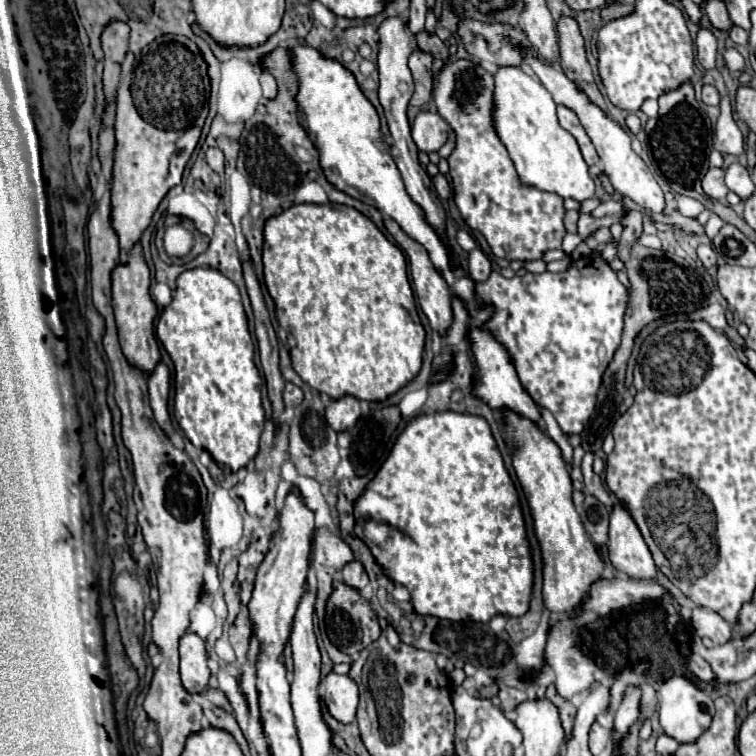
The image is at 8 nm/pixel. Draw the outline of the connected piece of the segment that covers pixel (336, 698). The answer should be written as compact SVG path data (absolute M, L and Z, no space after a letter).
M329 673L321 685L321 697L327 705L331 717L347 725L355 721L355 711L359 705L359 689L347 675Z

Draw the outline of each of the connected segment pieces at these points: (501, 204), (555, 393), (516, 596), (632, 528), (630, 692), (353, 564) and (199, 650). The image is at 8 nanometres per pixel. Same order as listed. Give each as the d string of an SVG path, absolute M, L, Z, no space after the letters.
M459 59L443 67L433 91L439 115L457 133L455 151L449 155L453 199L463 221L479 231L495 257L535 261L545 251L559 249L565 237L563 197L523 185L513 161L493 127L493 75L473 61Z
M589 255L573 261L563 273L525 273L523 277L505 279L501 273L493 271L487 281L475 283L475 299L495 309L493 315L483 323L483 329L489 331L513 355L521 385L527 389L533 401L553 413L565 435L581 433L595 409L603 371L621 343L627 289L619 283L613 269L603 261L601 255Z
M443 411L435 415L417 415L405 431L397 437L391 455L383 463L376 476L367 484L363 493L355 500L355 533L359 539L363 539L369 549L373 551L375 559L383 567L385 575L391 577L395 583L405 585L411 591L411 603L419 615L433 615L439 619L449 621L477 621L487 623L495 615L507 615L507 617L521 617L529 609L531 591L533 591L533 559L531 559L531 547L527 541L527 529L523 521L523 511L519 503L517 489L503 465L503 457L497 449L497 443L491 435L489 423L479 415L465 415L465 413L453 413Z
M621 503L613 505L609 521L609 557L611 563L629 577L655 577L657 567L649 553L647 543L641 537L631 513Z
M629 685L623 693L623 699L615 711L615 719L613 719L613 737L615 741L621 739L629 727L637 721L637 715L639 715L639 701L641 701L641 693L635 685Z
M357 559L349 561L349 563L341 569L341 573L343 573L343 581L345 581L347 585L355 587L355 589L363 589L363 587L369 583L367 573L365 573L361 561L357 561Z
M187 633L179 641L179 659L181 659L181 685L187 693L203 693L209 685L211 671L207 667L205 641L195 633Z

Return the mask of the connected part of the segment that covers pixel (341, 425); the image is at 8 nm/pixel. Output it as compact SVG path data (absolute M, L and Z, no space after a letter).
M343 397L343 399L337 399L337 401L331 401L331 405L327 407L327 413L325 413L325 419L327 423L337 431L337 433L343 433L343 431L349 431L351 425L355 425L355 421L361 417L361 407L359 407L359 401L355 397Z

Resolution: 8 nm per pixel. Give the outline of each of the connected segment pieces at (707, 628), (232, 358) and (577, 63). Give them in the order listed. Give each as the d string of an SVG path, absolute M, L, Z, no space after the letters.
M695 607L691 615L691 625L693 625L695 635L709 637L715 645L723 645L731 639L731 625L723 621L715 611Z
M197 267L197 269L189 269L185 273L181 273L177 277L177 289L173 293L173 301L171 305L167 305L159 317L159 323L157 323L157 337L159 341L163 343L163 347L167 349L169 357L173 359L173 365L175 365L175 396L174 396L174 418L178 425L182 428L185 437L195 446L201 446L205 451L211 453L211 457L215 459L215 463L219 467L229 467L233 473L239 471L241 467L245 467L259 451L259 439L261 439L261 433L263 433L263 421L265 421L265 411L263 411L263 405L261 405L261 377L259 377L259 371L253 363L253 341L251 341L251 335L249 335L249 327L247 327L247 315L243 311L243 303L241 303L241 295L239 295L239 289L237 285L223 277L223 273L219 273L217 269L203 269L203 267Z
M559 17L555 29L557 29L557 37L559 37L561 69L567 73L569 79L573 79L579 85L581 91L585 91L589 95L589 99L595 105L599 105L601 109L607 109L603 95L599 93L599 89L595 85L577 21L573 17Z

